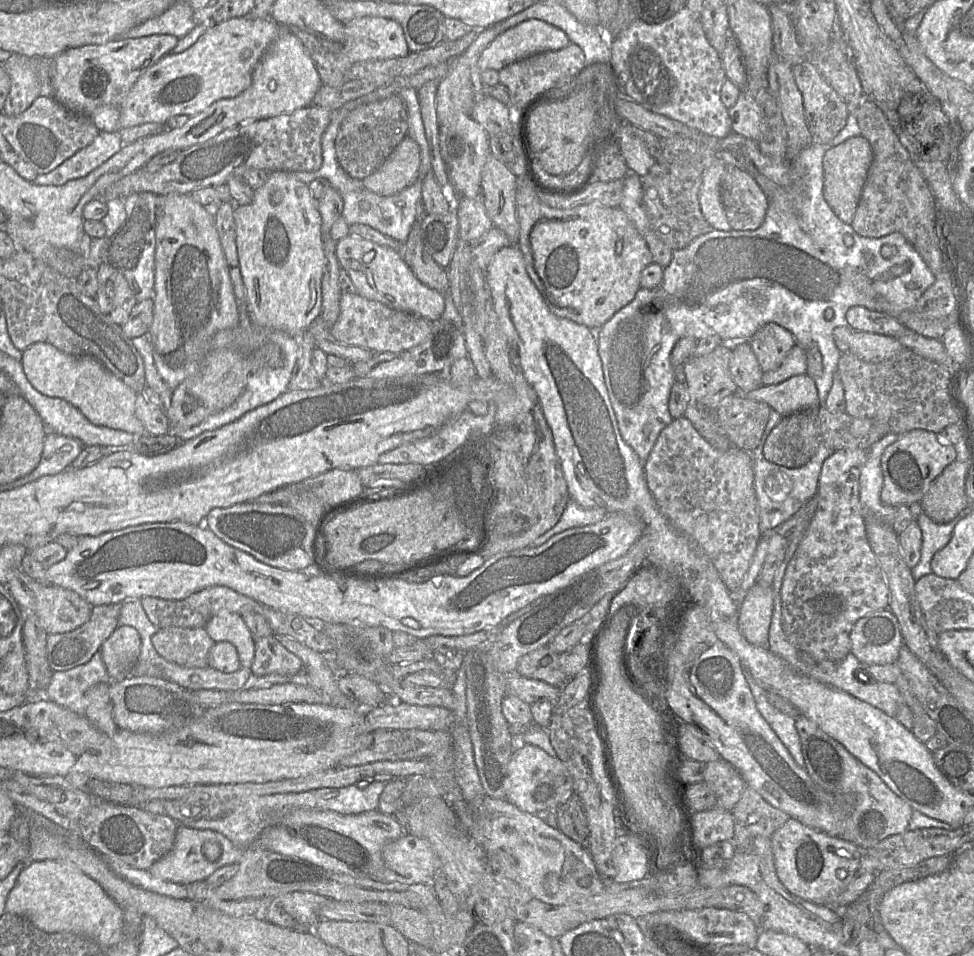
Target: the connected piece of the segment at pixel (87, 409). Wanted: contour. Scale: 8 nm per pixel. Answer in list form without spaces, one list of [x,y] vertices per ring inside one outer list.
[[[36,342],[23,351],[23,370],[31,384],[41,393],[62,398],[76,407],[91,423],[116,430],[122,430],[139,437],[146,433],[143,424],[136,417],[136,392],[110,373],[94,357],[90,355],[68,355],[50,343]]]

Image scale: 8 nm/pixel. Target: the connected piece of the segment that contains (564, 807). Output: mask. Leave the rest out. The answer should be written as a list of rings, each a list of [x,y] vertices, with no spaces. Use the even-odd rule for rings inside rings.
[[[573,793],[557,808],[558,829],[584,848],[590,844],[588,819],[580,797]]]

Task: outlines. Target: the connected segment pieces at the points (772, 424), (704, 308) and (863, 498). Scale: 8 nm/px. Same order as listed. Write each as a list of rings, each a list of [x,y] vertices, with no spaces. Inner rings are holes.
[[[771,409],[771,415],[766,425],[761,441],[756,449],[751,451],[753,458],[755,491],[759,511],[759,529],[761,535],[791,518],[810,498],[816,495],[819,487],[819,477],[824,461],[835,450],[820,448],[808,463],[799,468],[788,468],[771,462],[765,457],[765,445],[772,430],[780,424],[783,416]]]
[[[732,131],[730,132],[730,134],[728,134],[726,137],[724,137],[721,140],[721,146],[723,149],[727,149],[724,151],[730,151],[731,153],[738,153],[739,155],[741,155],[741,158],[736,158],[739,161],[739,167],[747,172],[749,172],[757,181],[757,183],[759,184],[759,186],[761,187],[761,189],[763,190],[763,192],[765,193],[767,199],[768,199],[768,210],[765,216],[765,219],[762,223],[762,225],[757,228],[756,230],[744,230],[744,231],[734,231],[734,230],[730,230],[730,231],[718,231],[718,230],[712,230],[711,232],[708,232],[706,234],[703,234],[699,237],[697,237],[696,239],[694,239],[687,247],[683,248],[683,249],[679,249],[674,251],[673,254],[673,258],[671,263],[664,268],[663,270],[663,279],[661,281],[661,283],[653,288],[653,289],[645,289],[643,287],[641,287],[635,297],[633,298],[633,300],[628,303],[626,306],[624,306],[623,308],[621,308],[619,311],[617,311],[599,330],[595,330],[595,337],[596,337],[596,341],[598,344],[598,349],[599,349],[599,356],[602,362],[602,368],[603,368],[603,374],[604,374],[604,381],[608,390],[608,395],[610,398],[610,402],[612,404],[612,407],[614,409],[615,415],[616,415],[616,419],[618,422],[618,427],[620,430],[620,434],[623,438],[623,440],[635,451],[635,453],[638,455],[639,459],[641,460],[641,462],[643,464],[645,464],[653,446],[655,445],[655,442],[660,434],[660,432],[666,427],[668,426],[673,418],[669,412],[669,407],[668,407],[668,402],[669,402],[669,396],[670,396],[670,391],[671,388],[674,384],[675,380],[675,376],[674,376],[674,366],[671,364],[670,362],[670,356],[671,356],[671,352],[673,350],[673,347],[675,346],[675,344],[677,343],[677,341],[683,337],[693,337],[694,339],[696,339],[697,341],[705,338],[707,336],[710,335],[719,335],[722,339],[722,341],[724,343],[728,343],[730,344],[731,342],[741,342],[741,341],[749,341],[749,339],[763,326],[765,326],[768,323],[775,323],[778,324],[782,327],[784,327],[785,329],[787,329],[792,335],[793,337],[796,339],[796,343],[801,346],[802,348],[807,349],[811,344],[815,343],[817,344],[817,347],[819,349],[819,352],[822,355],[822,364],[823,364],[823,372],[819,377],[813,378],[816,388],[817,388],[817,392],[818,392],[818,399],[819,399],[819,404],[822,404],[825,406],[825,402],[826,399],[828,397],[828,394],[830,392],[830,389],[832,387],[832,383],[833,383],[833,376],[834,374],[838,371],[838,363],[839,363],[839,359],[842,356],[842,352],[839,350],[839,348],[837,347],[834,337],[833,337],[833,331],[835,328],[837,327],[850,327],[848,325],[848,322],[846,320],[846,312],[848,311],[849,308],[853,307],[853,306],[864,306],[870,310],[873,311],[878,311],[878,312],[884,312],[887,313],[888,315],[894,317],[900,324],[902,324],[903,326],[905,326],[907,329],[914,331],[916,333],[919,333],[923,336],[929,337],[929,338],[934,338],[934,339],[941,339],[942,336],[945,334],[946,330],[954,325],[954,321],[953,321],[953,313],[950,314],[947,317],[942,317],[942,318],[935,318],[935,319],[930,319],[930,318],[923,318],[920,315],[918,315],[917,313],[915,313],[913,310],[915,308],[915,305],[918,301],[918,299],[922,296],[922,294],[935,282],[936,280],[936,276],[931,272],[931,270],[929,269],[929,267],[927,266],[927,264],[925,263],[925,261],[923,260],[922,256],[916,251],[916,249],[907,241],[907,239],[899,232],[894,232],[891,233],[889,235],[886,235],[884,237],[881,238],[869,238],[869,237],[864,237],[859,235],[858,233],[855,232],[855,230],[853,229],[853,227],[851,226],[851,224],[847,224],[845,222],[843,222],[835,213],[834,211],[831,209],[831,207],[829,206],[829,204],[827,203],[825,197],[824,197],[824,193],[823,193],[823,159],[824,159],[824,155],[826,150],[828,149],[827,146],[816,143],[816,142],[812,142],[810,145],[808,145],[807,147],[805,147],[798,155],[797,157],[788,165],[781,165],[781,164],[775,164],[772,163],[759,149],[759,144],[758,142],[745,138],[741,135],[738,135],[736,133],[733,133]],[[894,266],[907,266],[907,271],[900,275],[900,276],[894,276],[891,277],[890,279],[886,280],[886,281],[882,281],[881,277],[882,275],[889,271],[892,267]]]
[[[888,433],[868,449],[868,460],[861,470],[859,477],[859,498],[863,510],[863,517],[867,512],[874,512],[884,522],[893,524],[896,507],[881,501],[883,473],[881,458],[885,449],[896,442],[899,435]]]

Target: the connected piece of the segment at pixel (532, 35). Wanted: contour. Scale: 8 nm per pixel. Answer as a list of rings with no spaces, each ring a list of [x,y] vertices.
[[[528,19],[498,35],[481,53],[477,65],[480,71],[500,71],[515,61],[540,52],[559,50],[570,43],[568,36],[561,29],[539,19]]]

